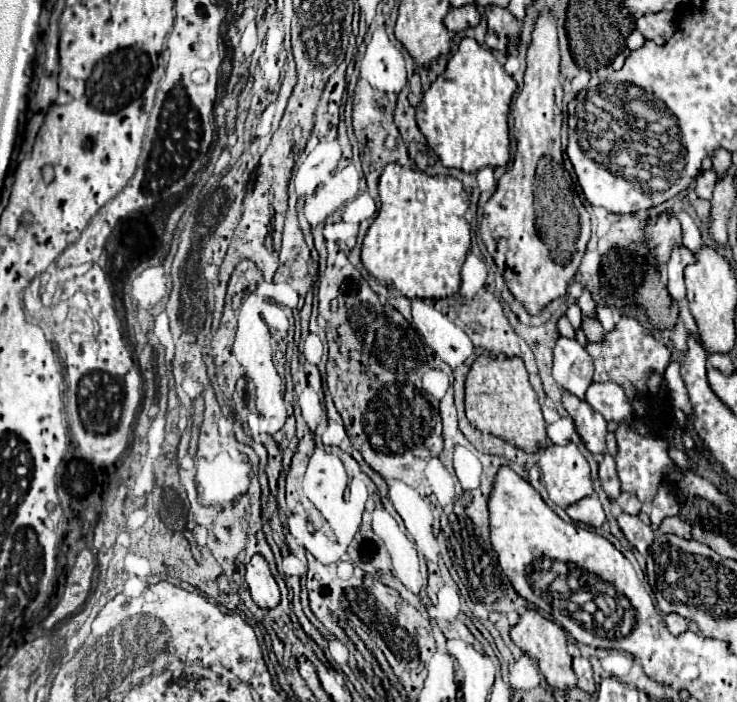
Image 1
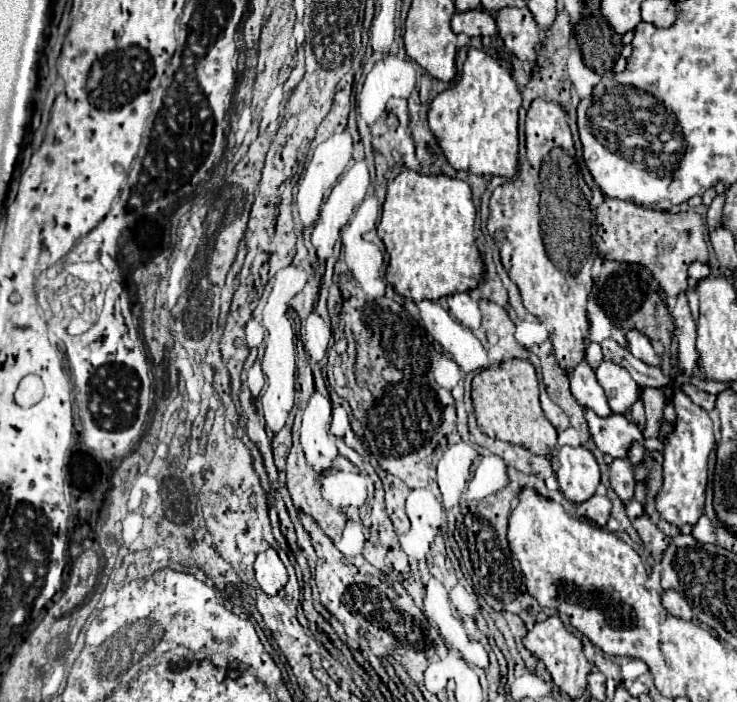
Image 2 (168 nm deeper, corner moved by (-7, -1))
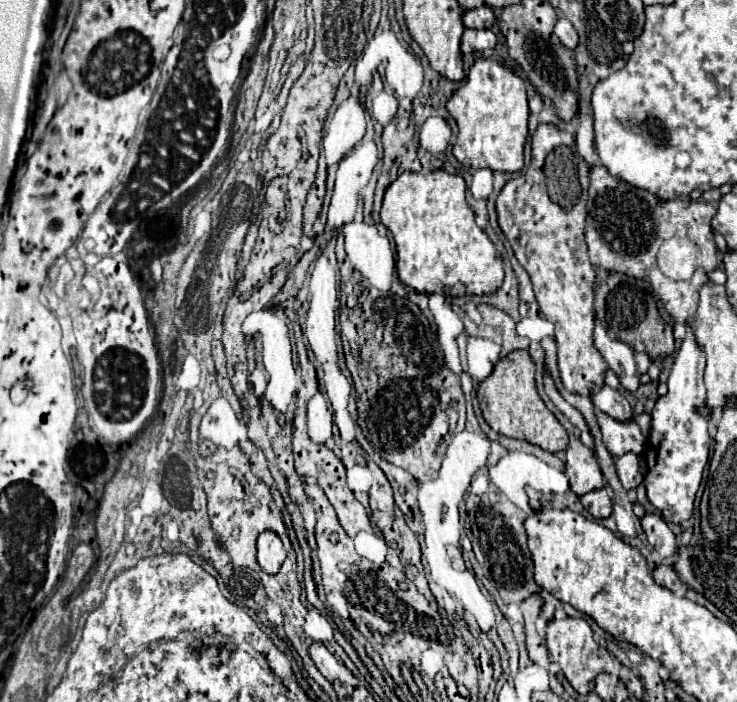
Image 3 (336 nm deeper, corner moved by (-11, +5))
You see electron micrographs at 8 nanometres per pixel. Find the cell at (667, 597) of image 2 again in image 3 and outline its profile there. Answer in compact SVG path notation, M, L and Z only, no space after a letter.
M658 566L654 570L654 582L672 592L678 590L678 574L672 570L672 566Z

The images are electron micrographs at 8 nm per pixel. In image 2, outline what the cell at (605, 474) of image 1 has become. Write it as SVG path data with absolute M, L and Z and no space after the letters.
M626 458L614 460L610 464L610 484L620 500L630 500L634 496L634 464Z

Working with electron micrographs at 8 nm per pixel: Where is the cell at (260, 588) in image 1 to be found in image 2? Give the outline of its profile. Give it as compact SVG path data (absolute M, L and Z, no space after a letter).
M268 548L256 556L254 570L256 570L256 582L266 594L278 594L288 582L286 566L282 564L274 548Z

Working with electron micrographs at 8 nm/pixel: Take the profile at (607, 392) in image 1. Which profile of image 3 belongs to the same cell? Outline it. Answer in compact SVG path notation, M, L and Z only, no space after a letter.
M596 320L594 328L594 344L602 358L606 360L608 368L618 376L620 386L624 392L634 392L638 390L638 376L636 376L636 360L634 352L626 342L612 340L604 326Z

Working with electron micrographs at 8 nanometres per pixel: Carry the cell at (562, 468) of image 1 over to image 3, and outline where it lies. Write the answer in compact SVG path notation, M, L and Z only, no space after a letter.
M570 436L566 450L566 476L574 494L584 496L604 486L602 470L594 458L594 452L584 446L576 436Z

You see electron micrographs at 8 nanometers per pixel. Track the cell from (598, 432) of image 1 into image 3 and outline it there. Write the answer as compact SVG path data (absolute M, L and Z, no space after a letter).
M598 412L596 418L602 430L604 446L608 448L608 452L612 452L612 456L622 456L626 452L636 452L636 454L644 452L646 438L642 436L640 426L636 424L634 418L620 422L604 412Z

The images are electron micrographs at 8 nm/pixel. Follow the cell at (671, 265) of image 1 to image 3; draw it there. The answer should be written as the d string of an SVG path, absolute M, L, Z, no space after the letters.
M686 324L686 338L676 352L674 366L668 378L668 394L660 396L652 410L652 432L644 450L644 460L648 466L644 478L648 500L662 512L662 518L666 522L674 524L682 524L694 514L694 498L702 482L702 472L708 464L708 418L698 412L706 406L706 388L702 380L704 366L706 354L696 340L694 326Z

